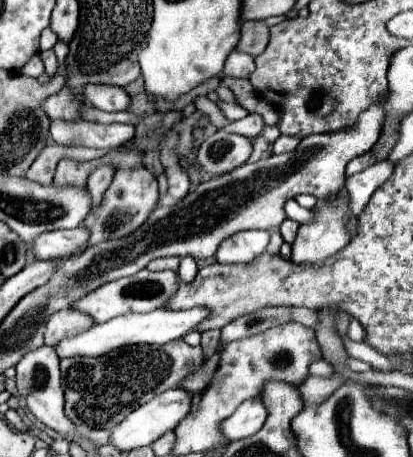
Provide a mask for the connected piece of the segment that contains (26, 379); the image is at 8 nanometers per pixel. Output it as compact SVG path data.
M40 346L34 352L28 352L18 364L16 364L16 386L18 392L24 396L28 410L48 428L58 432L60 436L68 440L76 440L78 428L68 420L64 414L64 390L62 390L62 380L60 380L60 368L58 368L60 358L50 346Z

